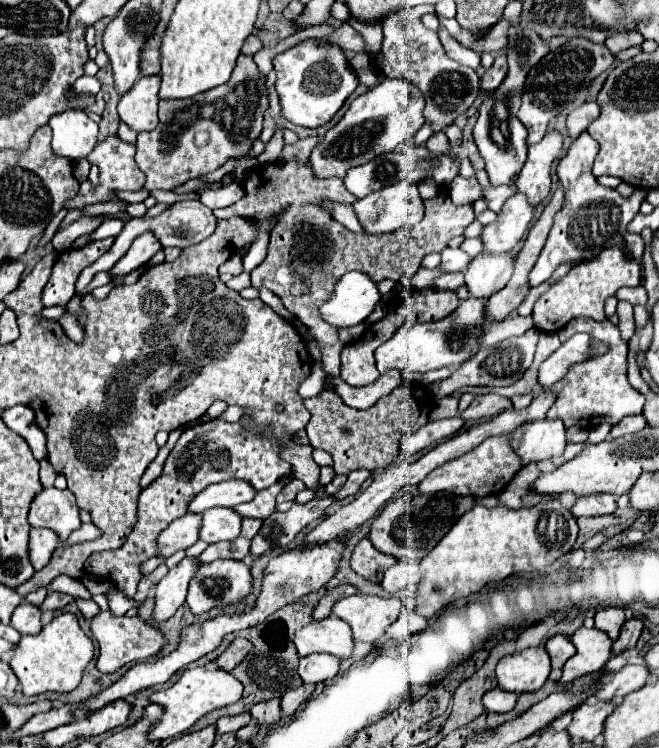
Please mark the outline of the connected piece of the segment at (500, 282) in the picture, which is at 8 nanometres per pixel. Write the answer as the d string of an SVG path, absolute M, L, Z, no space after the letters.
M487 252L477 254L469 268L465 270L465 284L475 298L489 298L493 292L501 290L513 274L515 256L503 252L501 256L491 256Z

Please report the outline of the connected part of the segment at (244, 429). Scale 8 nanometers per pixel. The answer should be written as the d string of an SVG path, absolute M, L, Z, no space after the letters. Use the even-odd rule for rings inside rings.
M241 416L237 422L225 422L215 418L211 422L197 422L183 430L173 452L169 454L161 476L141 492L139 516L127 542L111 552L97 552L85 562L85 572L101 576L121 586L119 590L133 600L137 584L141 580L141 564L153 556L159 556L157 536L179 516L187 512L189 502L213 482L241 478L263 490L277 484L281 478L291 474L289 462L281 460L285 442L273 436L269 426L257 428L251 416Z

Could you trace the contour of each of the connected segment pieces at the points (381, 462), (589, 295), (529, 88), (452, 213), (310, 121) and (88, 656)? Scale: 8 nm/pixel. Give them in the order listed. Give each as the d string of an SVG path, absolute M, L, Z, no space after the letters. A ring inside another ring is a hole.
M405 384L397 386L389 396L377 400L377 404L369 408L369 412L347 408L347 404L331 390L305 400L305 408L311 412L311 420L305 428L311 446L333 456L333 468L337 474L349 474L361 468L371 472L387 468L401 454L401 436L423 426L423 406L419 406L415 398L401 394L411 394ZM343 428L349 428L351 434L343 434Z
M623 243L605 248L601 252L601 256L597 256L589 264L573 266L567 276L563 276L559 282L555 282L551 286L551 290L547 290L545 294L539 296L539 300L535 302L533 314L531 314L537 330L559 332L569 320L579 318L579 316L587 316L587 318L601 322L601 320L605 320L603 306L605 306L607 298L611 298L623 286L641 284L641 266L633 258L627 260ZM601 256L603 256L603 260L601 260Z
M571 38L567 40L565 46L543 56L539 64L531 68L525 80L525 90L521 96L523 102L517 112L517 118L523 122L523 126L529 132L527 144L541 142L549 120L555 118L563 110L565 102L569 104L575 100L575 92L581 88L581 84L585 84L587 80L595 80L601 72L605 72L611 66L611 62L613 62L613 56L605 48L605 44L595 44L585 38Z
M291 158L289 162L273 162L273 164L249 170L247 178L243 180L243 188L245 188L245 196L239 202L235 202L235 204L231 204L227 208L215 208L213 214L217 218L229 218L231 214L245 214L245 216L255 216L259 220L267 220L267 218L275 220L275 226L269 232L267 258L251 272L251 284L255 288L267 288L273 294L277 294L283 300L285 308L291 314L295 314L305 326L309 326L309 330L313 332L315 340L321 346L323 368L325 368L327 374L337 374L339 372L339 354L341 354L343 342L337 338L337 328L333 328L331 324L325 324L321 320L319 308L333 294L333 288L335 288L337 280L345 272L351 272L351 270L363 270L373 280L383 280L383 278L401 280L403 276L411 276L421 268L421 260L427 254L441 252L443 248L447 248L449 240L463 236L465 228L475 220L473 208L471 206L453 206L453 202L449 200L447 188L441 186L437 198L425 200L425 214L417 226L401 228L401 230L397 230L393 234L373 234L373 236L369 236L369 234L349 234L349 230L343 224L339 224L331 216L331 212L325 210L321 204L325 200L333 200L333 202L341 202L341 204L353 204L353 202L357 202L357 198L345 190L343 178L337 178L337 176L317 178L311 164L301 162L299 158Z
M307 38L277 54L273 58L273 66L277 72L275 88L281 98L281 114L297 126L317 128L327 124L359 84L345 52L339 46L319 38Z
M71 612L55 616L39 634L21 636L15 654L9 662L15 676L21 682L25 696L37 696L43 692L71 692L79 686L83 670L95 656L93 640L81 630L79 620Z

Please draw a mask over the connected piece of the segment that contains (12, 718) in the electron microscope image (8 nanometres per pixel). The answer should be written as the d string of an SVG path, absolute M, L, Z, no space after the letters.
M37 700L33 704L27 704L27 706L15 706L15 704L3 704L1 706L1 714L3 714L3 722L5 722L5 728L7 732L17 732L17 728L21 728L31 716L39 714L39 712L45 712L45 710L51 710L53 708L53 702L51 700Z

